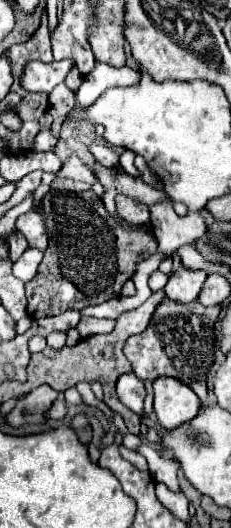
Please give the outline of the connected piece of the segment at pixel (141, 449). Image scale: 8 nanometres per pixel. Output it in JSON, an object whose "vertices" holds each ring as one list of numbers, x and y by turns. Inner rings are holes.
{"vertices":[[142,442,138,448,136,448,138,454,142,454,148,462,148,470,150,474,154,476,156,482,162,482,166,484,170,490,174,492,180,492,178,488,178,480,176,480,176,470,178,470,178,462,176,460,170,460,170,458,164,458,160,452,156,452,148,442]]}

